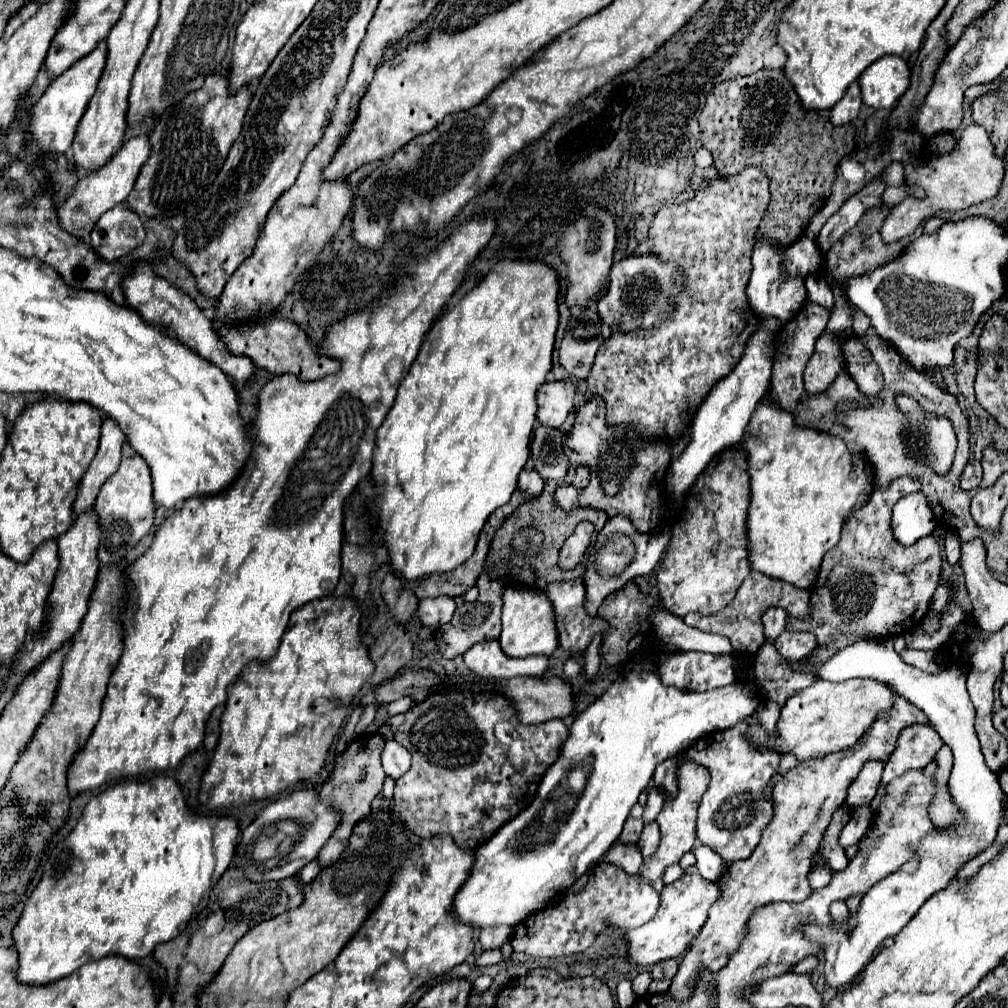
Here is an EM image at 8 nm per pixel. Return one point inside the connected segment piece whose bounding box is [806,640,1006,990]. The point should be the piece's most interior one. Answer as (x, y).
(887, 908)

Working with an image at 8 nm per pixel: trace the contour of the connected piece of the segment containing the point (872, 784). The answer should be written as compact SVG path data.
M868 760L866 766L860 770L858 778L850 784L848 788L848 806L850 808L858 808L858 806L868 806L872 802L872 798L876 796L876 788L880 784L880 776L882 776L882 768L884 764L878 760Z

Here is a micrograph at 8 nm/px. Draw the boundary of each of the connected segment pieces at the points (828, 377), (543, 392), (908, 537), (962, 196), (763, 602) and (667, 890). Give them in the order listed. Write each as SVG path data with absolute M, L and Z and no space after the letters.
M852 330L844 332L842 336L824 332L816 340L814 353L803 373L804 390L808 396L824 392L832 384L832 380L840 374L842 370L840 338L844 336L852 336Z
M570 380L544 382L538 388L538 420L552 428L560 428L574 410L576 386Z
M912 492L896 502L892 514L892 530L900 544L910 546L922 536L932 534L934 528L936 518L924 492Z
M972 124L962 130L958 148L952 154L942 158L930 158L926 164L906 164L906 172L912 172L912 182L920 184L926 196L922 200L906 198L904 202L890 208L880 228L884 242L896 242L898 234L912 234L924 218L932 218L938 210L958 212L992 198L1000 188L1000 180L1004 176L1004 162L1002 158L994 156L988 134L978 124Z
M752 570L748 574L748 578L742 582L742 586L738 588L736 598L724 610L720 610L712 616L702 616L698 612L690 612L690 614L684 616L684 622L692 628L726 636L730 640L730 644L734 646L734 650L740 652L740 654L754 654L764 642L760 616L762 616L762 610L766 610L768 606L780 606L780 608L788 610L790 616L796 616L796 618L808 618L812 614L812 600L810 600L808 590L804 590L804 600L802 600L800 588L796 588L796 586L784 582L784 580L776 580L776 578L770 578L762 572Z
M696 866L686 868L676 882L664 886L664 890L660 892L660 908L656 916L648 924L626 932L628 952L632 962L646 966L646 964L656 964L660 960L684 956L690 950L700 928L706 924L710 906L718 898L720 898L720 886L716 882L704 880Z

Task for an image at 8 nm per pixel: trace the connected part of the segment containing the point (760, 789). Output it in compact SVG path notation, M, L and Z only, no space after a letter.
M744 720L734 728L712 732L692 744L688 752L662 762L654 772L654 784L660 786L660 790L674 792L676 764L680 760L690 758L710 770L712 780L698 810L698 838L702 844L710 846L716 854L720 854L726 864L746 860L758 846L764 828L774 818L774 802L772 798L764 796L764 788L772 782L772 776L776 774L782 756L768 748L756 748L746 734L748 722Z

